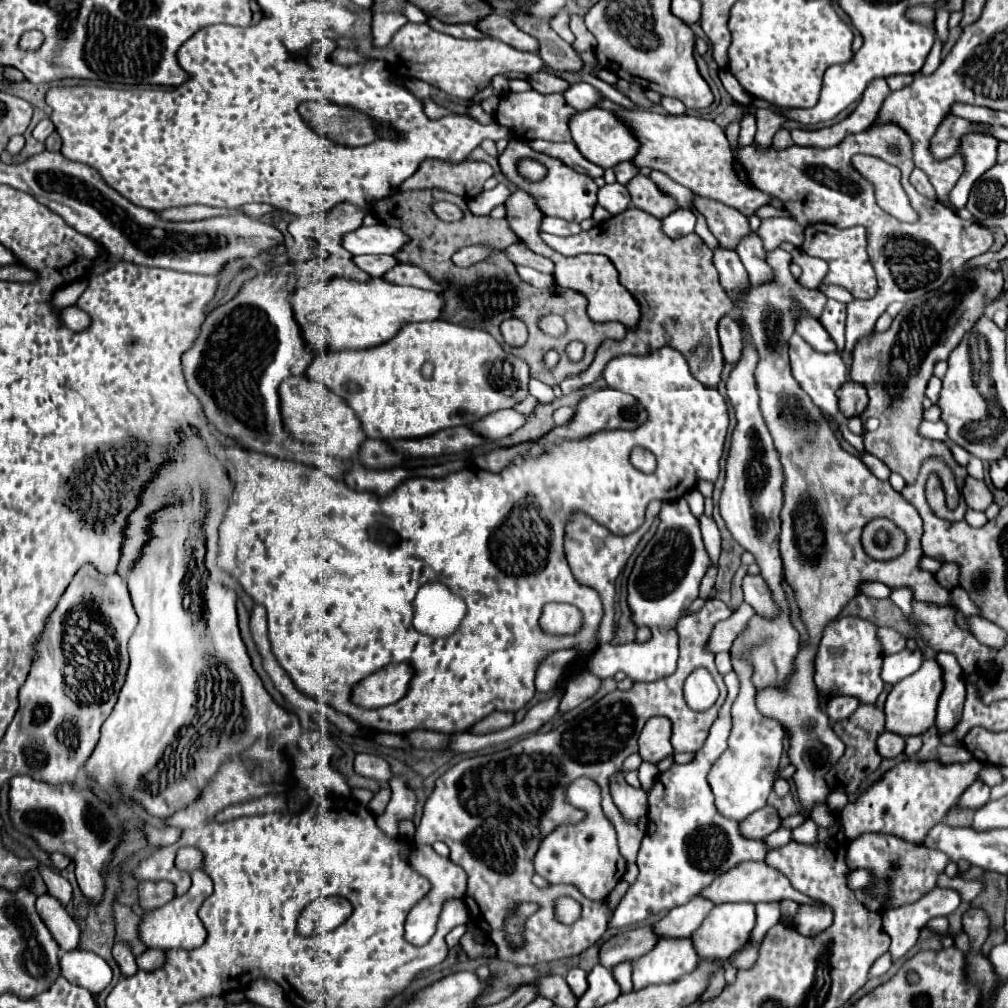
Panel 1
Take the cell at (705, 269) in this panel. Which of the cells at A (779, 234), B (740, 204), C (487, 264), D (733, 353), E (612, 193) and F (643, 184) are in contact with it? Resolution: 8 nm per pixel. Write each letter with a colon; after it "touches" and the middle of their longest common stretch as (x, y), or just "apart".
A: apart
B: apart
C: touches (593, 356)
D: touches (719, 338)
E: touches (621, 212)
F: touches (645, 212)

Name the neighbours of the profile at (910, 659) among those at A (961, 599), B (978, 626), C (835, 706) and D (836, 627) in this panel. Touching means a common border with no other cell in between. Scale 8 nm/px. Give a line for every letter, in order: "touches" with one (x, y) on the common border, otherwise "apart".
A: apart
B: apart
C: apart
D: touches (880, 671)

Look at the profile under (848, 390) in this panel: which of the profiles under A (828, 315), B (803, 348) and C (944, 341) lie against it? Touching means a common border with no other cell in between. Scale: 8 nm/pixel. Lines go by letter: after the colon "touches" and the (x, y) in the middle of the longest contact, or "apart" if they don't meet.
A: apart
B: touches (836, 395)
C: touches (866, 392)

